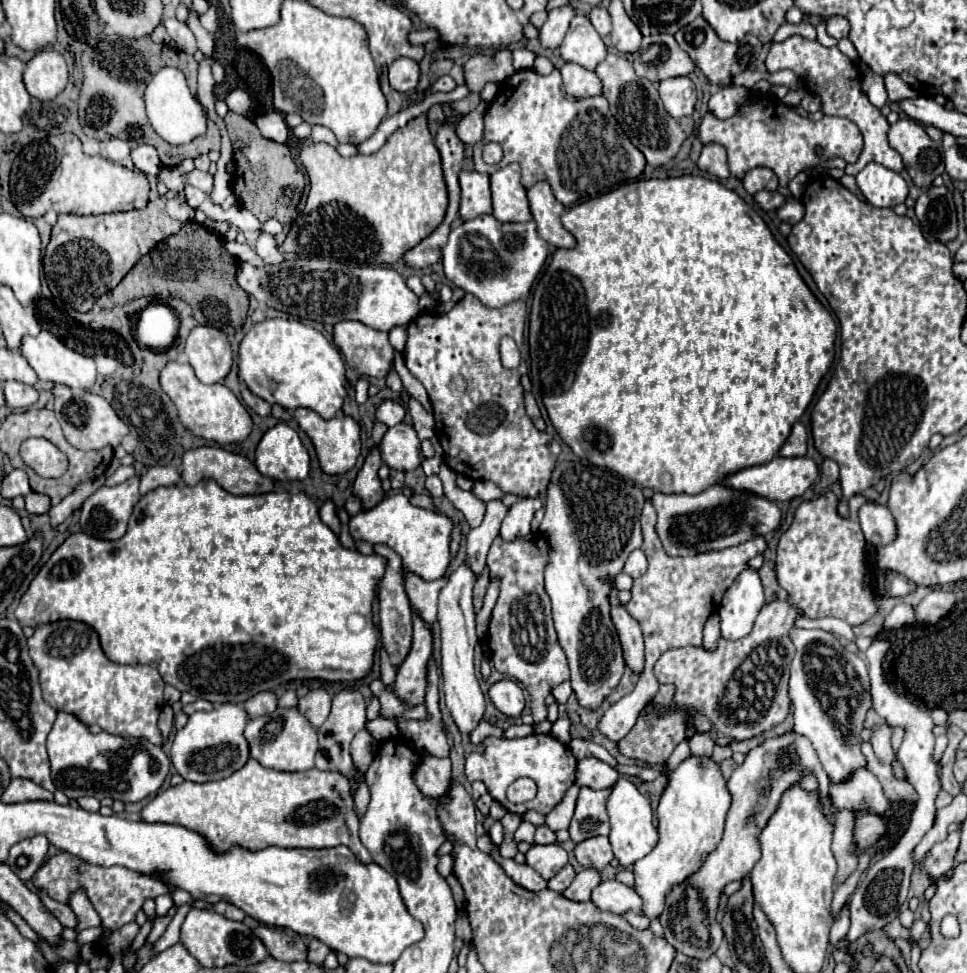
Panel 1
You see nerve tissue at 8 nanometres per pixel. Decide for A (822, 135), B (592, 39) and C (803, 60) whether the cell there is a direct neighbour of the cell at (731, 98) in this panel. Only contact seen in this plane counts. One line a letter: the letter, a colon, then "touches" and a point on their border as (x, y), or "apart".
A: touches (729, 116)
B: apart
C: apart

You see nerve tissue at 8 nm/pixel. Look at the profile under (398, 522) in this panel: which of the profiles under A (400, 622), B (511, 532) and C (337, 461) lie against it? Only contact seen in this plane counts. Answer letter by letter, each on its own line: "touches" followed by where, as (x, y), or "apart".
A: touches (394, 552)
B: apart
C: apart

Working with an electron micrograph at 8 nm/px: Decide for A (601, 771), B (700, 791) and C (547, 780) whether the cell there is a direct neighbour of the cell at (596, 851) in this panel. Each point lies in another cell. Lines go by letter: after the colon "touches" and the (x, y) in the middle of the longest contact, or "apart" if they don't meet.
A: apart
B: apart
C: apart

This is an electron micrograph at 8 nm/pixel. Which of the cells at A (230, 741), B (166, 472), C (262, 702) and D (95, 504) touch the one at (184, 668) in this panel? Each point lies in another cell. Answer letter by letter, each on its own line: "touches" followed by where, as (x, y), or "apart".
A: touches (230, 702)
B: touches (161, 486)
C: touches (258, 692)
D: touches (112, 539)

